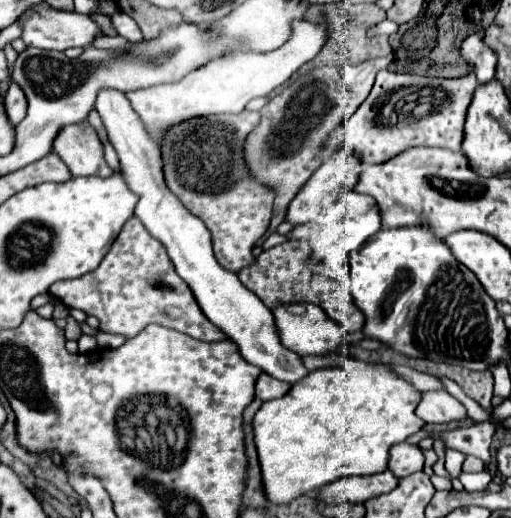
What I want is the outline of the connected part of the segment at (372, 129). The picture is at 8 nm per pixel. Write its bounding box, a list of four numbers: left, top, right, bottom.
[325,70,477,164]

